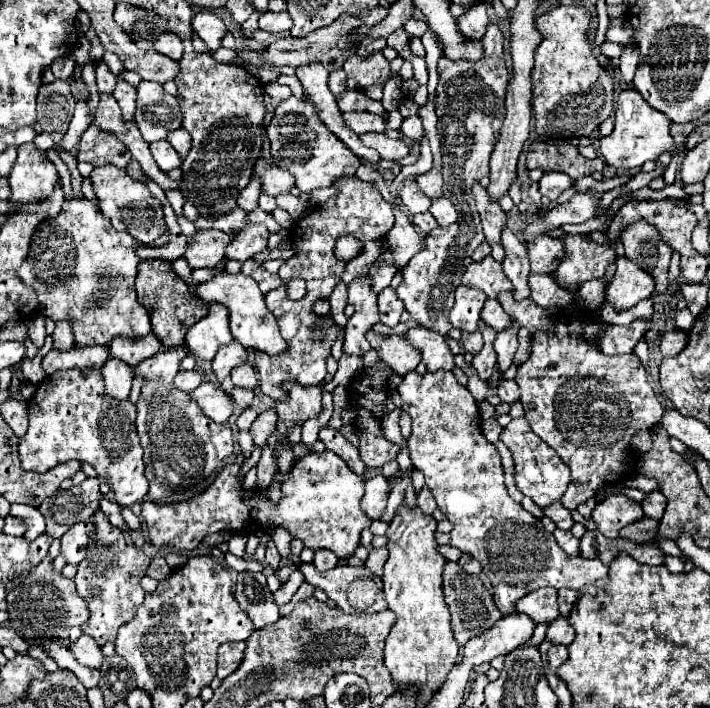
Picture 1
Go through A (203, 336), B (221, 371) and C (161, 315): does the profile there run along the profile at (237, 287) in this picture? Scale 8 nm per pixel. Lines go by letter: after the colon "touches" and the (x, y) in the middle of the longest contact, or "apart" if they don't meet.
A: touches (228, 316)
B: touches (242, 345)
C: touches (198, 297)

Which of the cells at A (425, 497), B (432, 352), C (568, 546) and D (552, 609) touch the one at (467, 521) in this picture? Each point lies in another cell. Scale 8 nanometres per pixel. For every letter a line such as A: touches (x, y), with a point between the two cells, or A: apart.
A: touches (432, 495)
B: touches (439, 370)
C: touches (561, 548)
D: touches (533, 591)

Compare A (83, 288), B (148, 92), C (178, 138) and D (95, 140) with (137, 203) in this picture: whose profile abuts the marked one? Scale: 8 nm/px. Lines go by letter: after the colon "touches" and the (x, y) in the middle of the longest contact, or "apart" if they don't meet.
A: touches (114, 227)
B: apart
C: apart
D: touches (112, 164)

